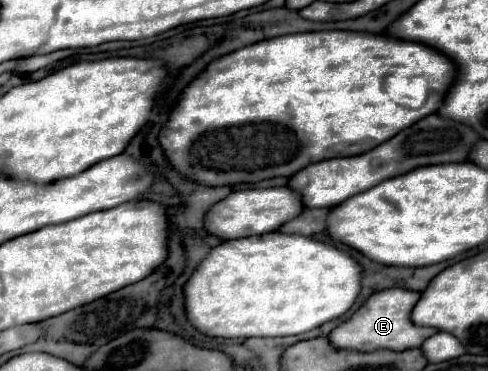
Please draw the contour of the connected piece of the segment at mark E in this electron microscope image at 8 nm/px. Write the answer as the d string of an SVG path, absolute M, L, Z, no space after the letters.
M384 289L370 295L360 309L336 329L330 331L328 341L334 349L354 349L354 351L376 351L376 349L414 349L420 347L430 335L436 333L432 327L418 327L410 321L410 311L420 299L420 293L408 289Z

